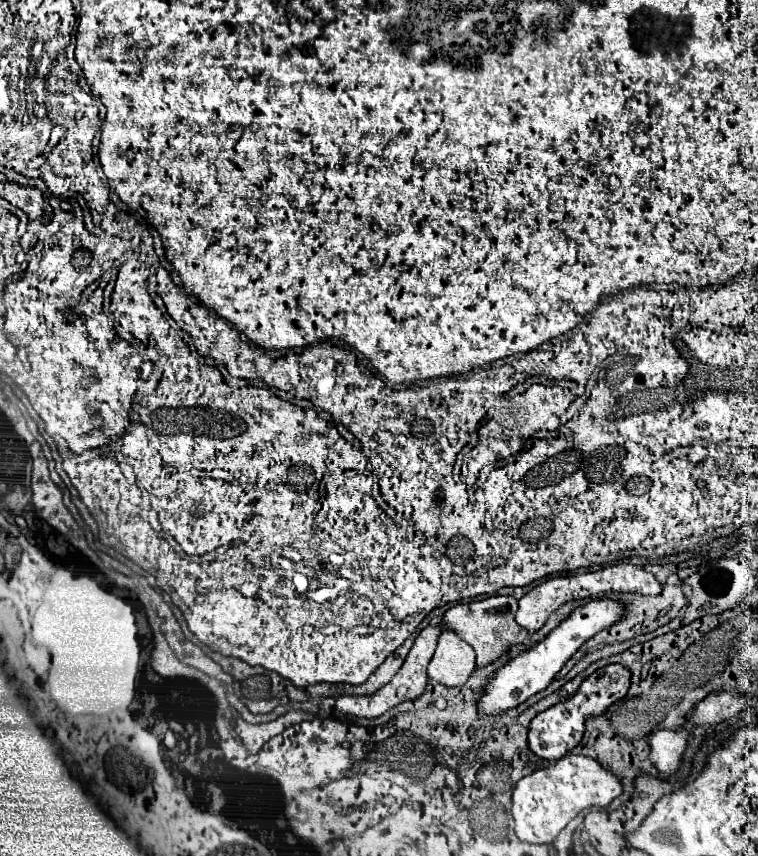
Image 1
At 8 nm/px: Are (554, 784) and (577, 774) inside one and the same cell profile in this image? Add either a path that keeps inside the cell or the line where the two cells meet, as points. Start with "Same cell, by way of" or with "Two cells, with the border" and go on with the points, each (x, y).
Same cell, by way of (579, 790)

